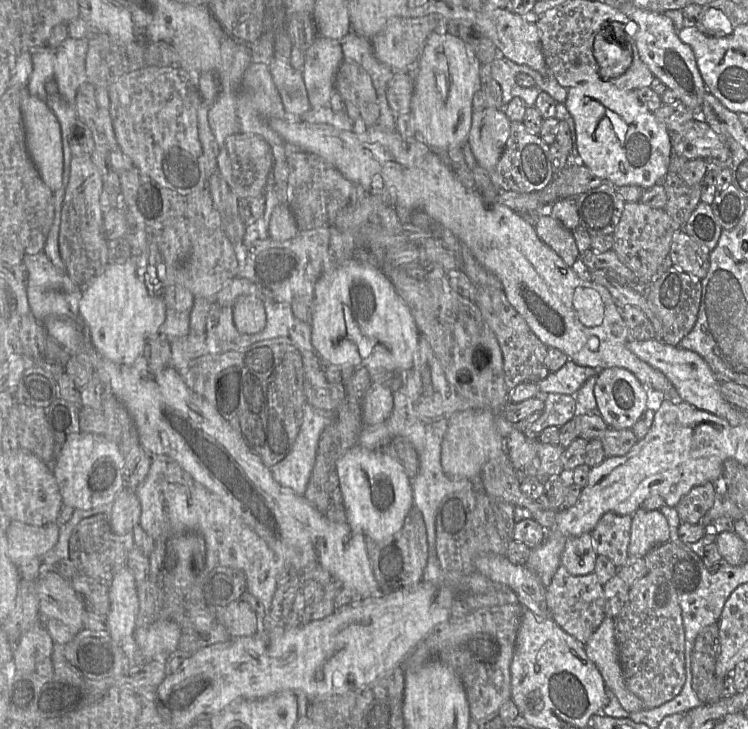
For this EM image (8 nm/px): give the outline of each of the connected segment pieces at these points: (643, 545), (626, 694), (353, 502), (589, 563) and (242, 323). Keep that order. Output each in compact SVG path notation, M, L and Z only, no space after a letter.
M639 507L632 515L628 555L645 557L655 546L668 542L669 524L660 510Z
M604 617L584 644L584 650L601 673L605 687L612 691L622 708L629 712L643 710L642 701L627 689L624 682L614 634L614 618Z
M355 445L337 461L335 472L339 479L347 523L350 526L374 541L382 541L402 528L406 515L413 507L412 480L395 460L379 450L369 450Z
M584 533L566 541L561 564L571 575L584 576L594 572L596 557L591 533Z
M241 296L233 304L233 322L236 329L245 335L262 331L267 322L263 303L253 296Z

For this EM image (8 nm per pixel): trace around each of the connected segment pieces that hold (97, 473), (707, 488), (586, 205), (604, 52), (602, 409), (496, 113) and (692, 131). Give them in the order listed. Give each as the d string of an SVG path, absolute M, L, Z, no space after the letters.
M80 432L67 437L54 469L63 504L77 510L109 509L117 493L124 488L125 457L118 446L105 437Z
M709 482L692 488L684 495L675 506L681 522L699 523L712 508L718 489L718 484Z
M610 184L587 190L575 197L580 227L592 237L613 235L626 201Z
M606 26L596 35L593 45L600 76L606 80L614 80L623 75L632 63L628 49L617 41L613 30Z
M620 367L599 370L595 378L594 396L597 402L597 412L609 428L632 429L647 409L650 391L635 375Z
M503 109L473 112L467 143L480 167L489 171L495 168L509 138L510 123Z
M700 117L671 132L673 153L687 160L728 160L729 148L724 139Z

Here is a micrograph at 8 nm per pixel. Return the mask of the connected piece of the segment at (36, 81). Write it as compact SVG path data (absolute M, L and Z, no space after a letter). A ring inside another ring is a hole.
M68 37L57 48L50 48L47 44L32 51L33 71L27 83L29 94L44 101L56 115L62 132L62 138L69 138L75 122L77 121L76 95L78 88L89 83L86 74L85 61L88 49L86 38L73 39ZM54 80L58 93L48 94L45 83Z

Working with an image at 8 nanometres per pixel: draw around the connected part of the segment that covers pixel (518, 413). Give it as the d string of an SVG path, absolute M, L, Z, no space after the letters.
M542 395L519 403L508 402L502 412L496 415L496 426L504 441L512 429L525 432L542 415L544 405Z

